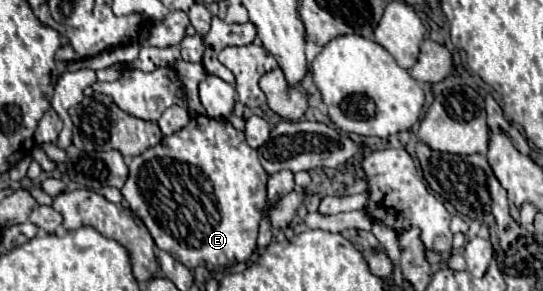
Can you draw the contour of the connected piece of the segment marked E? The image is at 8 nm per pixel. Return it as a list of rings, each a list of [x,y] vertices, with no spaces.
[[[198,114],[198,116],[192,116],[190,122],[182,130],[174,132],[172,136],[162,138],[160,144],[144,150],[142,154],[132,158],[132,162],[130,162],[130,176],[128,176],[128,180],[126,180],[124,188],[122,188],[122,196],[128,202],[128,206],[134,212],[134,216],[138,216],[146,224],[148,232],[152,234],[154,242],[156,242],[156,246],[160,250],[166,250],[168,254],[178,258],[188,268],[206,266],[212,272],[222,272],[224,268],[230,268],[230,266],[240,264],[240,262],[246,262],[252,256],[252,252],[256,250],[258,226],[260,226],[260,218],[262,218],[262,212],[264,212],[264,206],[266,206],[266,180],[268,180],[268,174],[266,174],[266,170],[262,168],[262,164],[258,160],[258,152],[248,146],[244,132],[236,130],[228,120],[216,120],[216,118],[208,118],[208,116]]]

